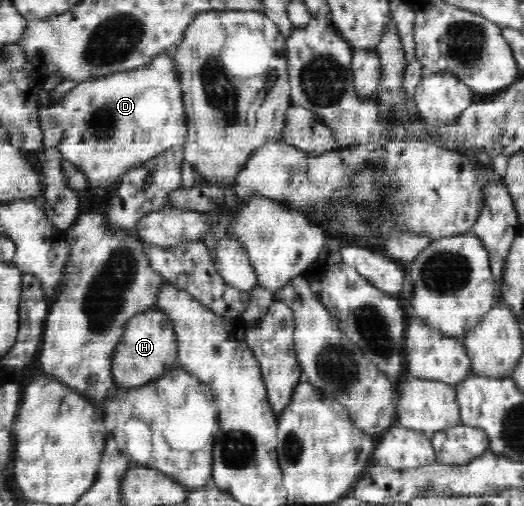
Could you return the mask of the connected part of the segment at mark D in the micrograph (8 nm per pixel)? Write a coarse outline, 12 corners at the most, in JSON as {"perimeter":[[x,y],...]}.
{"perimeter":[[170,51],[39,107],[45,147],[118,180],[182,146]]}

